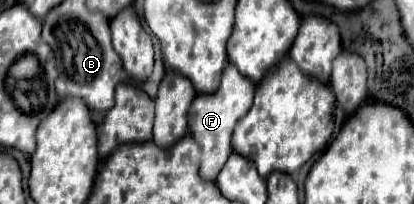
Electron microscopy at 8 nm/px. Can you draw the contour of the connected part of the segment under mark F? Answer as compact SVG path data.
M228 64L222 74L222 84L216 90L216 94L198 94L196 102L192 102L192 110L188 112L188 128L190 128L192 138L202 148L200 176L204 180L214 182L218 172L226 164L228 156L232 154L230 136L232 136L234 124L238 122L238 118L242 118L250 110L254 90L256 90L256 86L252 86L252 82L248 82L248 78L240 78L240 74L236 74L236 66Z

